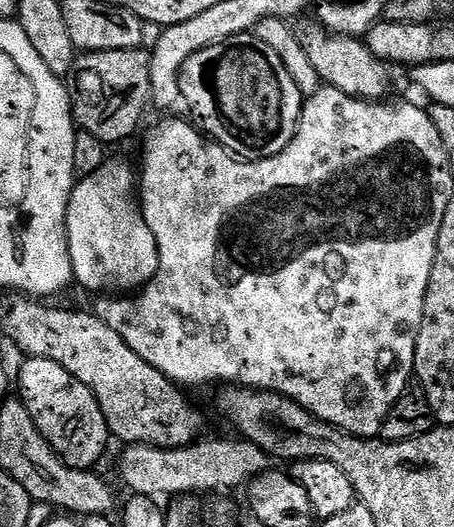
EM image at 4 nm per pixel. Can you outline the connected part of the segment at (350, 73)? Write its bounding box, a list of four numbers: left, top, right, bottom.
[297,19,391,101]

